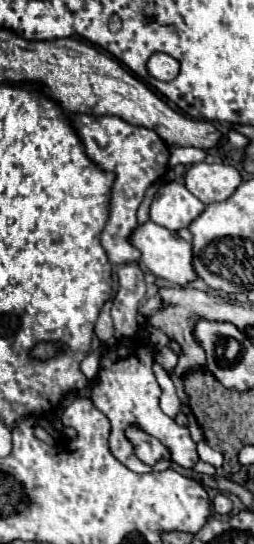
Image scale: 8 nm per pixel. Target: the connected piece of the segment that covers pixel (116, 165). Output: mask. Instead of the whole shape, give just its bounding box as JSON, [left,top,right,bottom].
[72,115,170,265]

